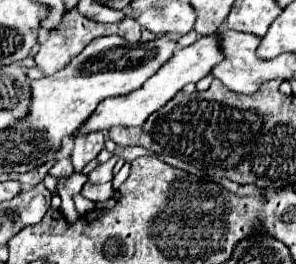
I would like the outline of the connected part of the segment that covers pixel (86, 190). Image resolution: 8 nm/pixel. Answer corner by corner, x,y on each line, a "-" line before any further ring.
86,182
84,188
82,188
82,196
92,200
92,202
106,202
114,196
114,190
112,190
112,184
106,182
106,184
92,184
92,182

